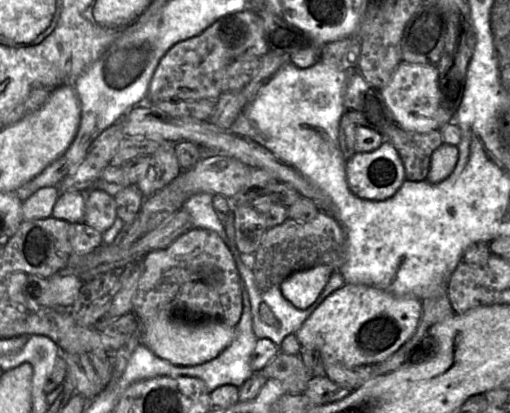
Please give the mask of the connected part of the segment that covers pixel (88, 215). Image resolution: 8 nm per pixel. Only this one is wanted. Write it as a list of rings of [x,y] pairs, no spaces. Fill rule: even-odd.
[[[93,189],[86,197],[83,222],[103,233],[114,223],[116,212],[114,197],[104,190]]]

